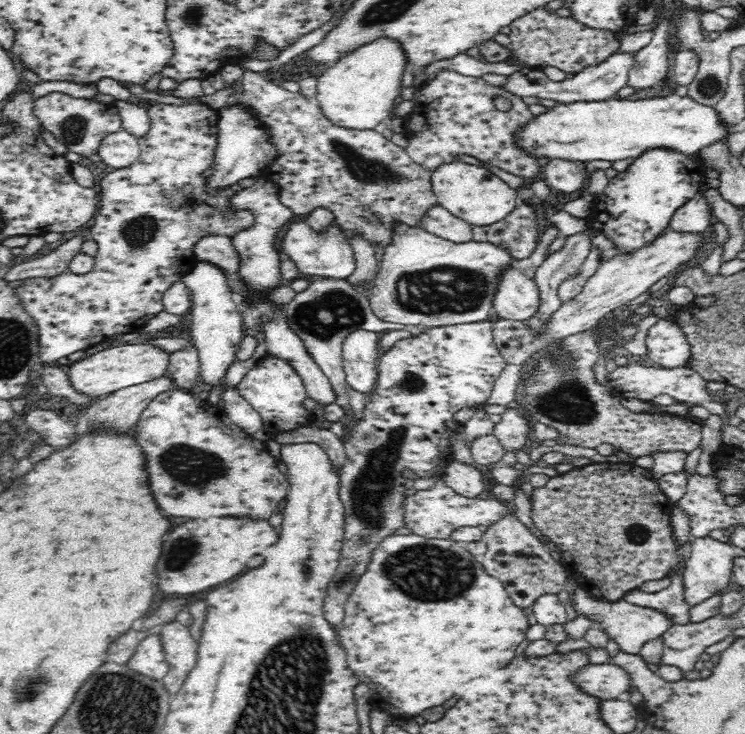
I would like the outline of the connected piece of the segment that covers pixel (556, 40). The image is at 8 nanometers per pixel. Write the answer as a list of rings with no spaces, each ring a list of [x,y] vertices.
[[[546,7],[538,8],[510,25],[510,49],[526,67],[543,69],[554,66],[564,73],[578,72],[588,66],[598,66],[621,46],[612,31],[597,30],[576,22],[571,17],[561,18]]]

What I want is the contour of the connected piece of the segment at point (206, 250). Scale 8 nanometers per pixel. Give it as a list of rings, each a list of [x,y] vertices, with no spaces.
[[[208,234],[204,238],[198,238],[194,245],[194,254],[200,262],[217,266],[228,276],[234,276],[240,270],[240,255],[227,236]]]

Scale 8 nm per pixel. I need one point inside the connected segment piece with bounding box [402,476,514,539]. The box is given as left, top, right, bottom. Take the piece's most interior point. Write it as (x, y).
(436, 513)

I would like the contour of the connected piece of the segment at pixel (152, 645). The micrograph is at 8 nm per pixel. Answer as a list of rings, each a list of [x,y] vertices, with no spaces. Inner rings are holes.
[[[151,634],[141,640],[126,665],[141,675],[162,680],[169,671],[169,666],[164,656],[160,634]]]

